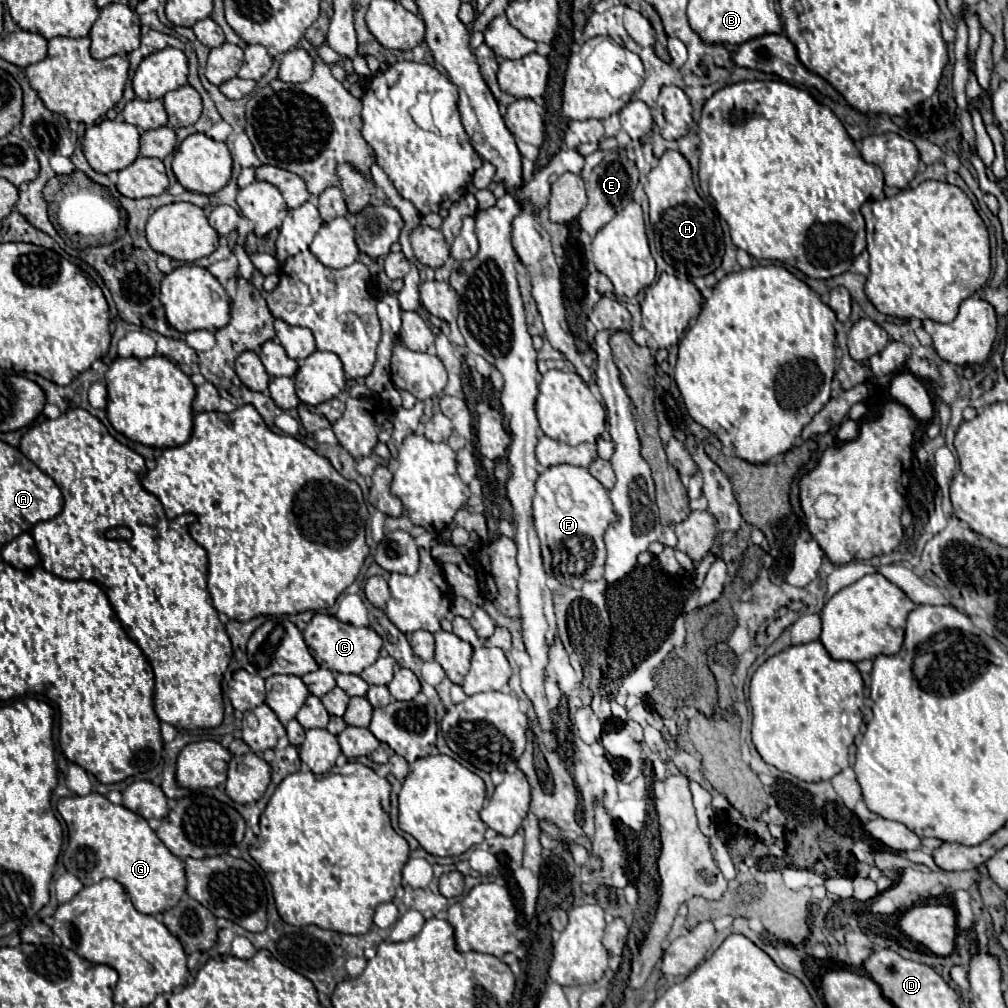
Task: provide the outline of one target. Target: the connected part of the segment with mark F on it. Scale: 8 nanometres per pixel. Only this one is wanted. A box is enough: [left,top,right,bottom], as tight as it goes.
[534,464,616,588]

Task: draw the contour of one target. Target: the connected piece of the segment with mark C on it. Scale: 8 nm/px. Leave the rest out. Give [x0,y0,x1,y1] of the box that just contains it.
[304,614,382,674]

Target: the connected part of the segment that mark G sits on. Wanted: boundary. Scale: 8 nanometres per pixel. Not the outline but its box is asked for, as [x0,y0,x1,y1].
[58,792,186,914]

